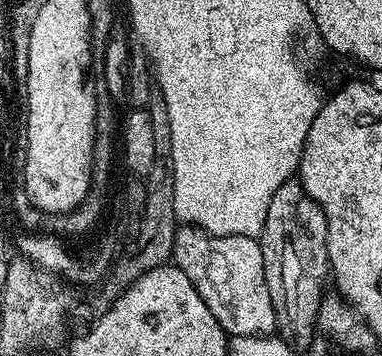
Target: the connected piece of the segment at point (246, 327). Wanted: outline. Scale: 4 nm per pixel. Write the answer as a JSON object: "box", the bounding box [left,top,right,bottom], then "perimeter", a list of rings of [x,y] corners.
{"box":[173,224,277,338],"perimeter":[[[183,224],[176,229],[175,232],[175,252],[173,255],[174,265],[178,266],[181,272],[185,272],[185,276],[189,276],[189,280],[193,284],[193,288],[197,288],[197,292],[201,296],[201,300],[205,300],[205,308],[209,308],[209,312],[213,312],[213,316],[217,316],[217,324],[221,324],[221,328],[227,331],[228,335],[236,338],[254,338],[256,336],[271,336],[276,333],[275,330],[275,306],[277,310],[277,302],[271,299],[271,286],[267,283],[267,266],[263,263],[263,250],[259,247],[261,244],[259,238],[250,238],[249,236],[216,236],[216,234],[207,234],[197,226]]]}

